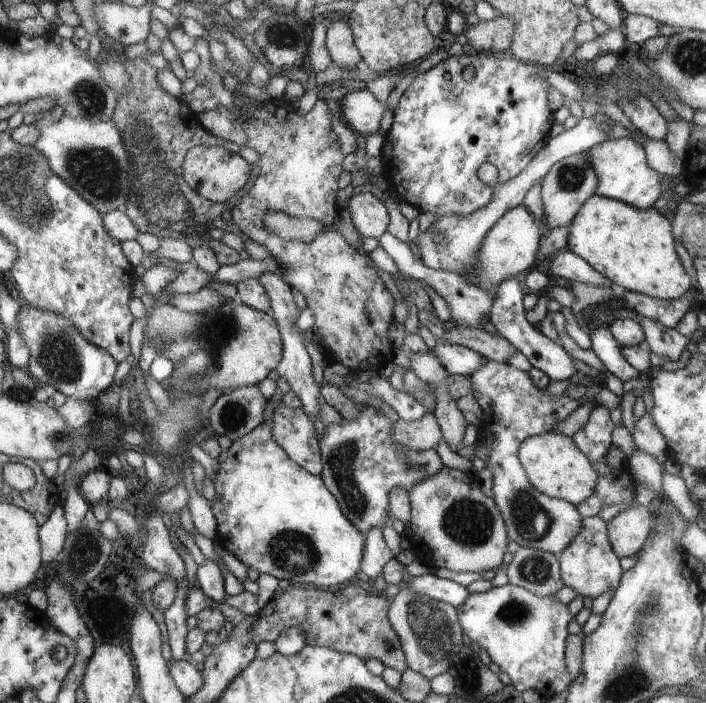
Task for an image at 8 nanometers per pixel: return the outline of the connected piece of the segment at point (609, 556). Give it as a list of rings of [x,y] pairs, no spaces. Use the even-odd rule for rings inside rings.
[[[596,515],[584,518],[577,538],[560,553],[560,562],[561,577],[565,586],[584,598],[591,597],[592,600],[610,590],[616,590],[624,574],[620,566],[620,557],[614,552],[609,541],[608,522]]]

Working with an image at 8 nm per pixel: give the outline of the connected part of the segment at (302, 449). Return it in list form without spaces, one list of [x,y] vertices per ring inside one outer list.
[[[278,406],[272,415],[273,439],[297,461],[298,465],[314,475],[324,470],[320,441],[308,413],[302,407]]]

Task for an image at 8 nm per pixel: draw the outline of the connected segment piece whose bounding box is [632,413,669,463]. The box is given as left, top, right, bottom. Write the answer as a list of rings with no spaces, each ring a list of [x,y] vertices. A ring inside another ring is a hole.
[[[647,413],[640,420],[636,420],[632,438],[638,450],[656,458],[659,463],[664,463],[669,459],[666,439],[650,418],[650,414]]]

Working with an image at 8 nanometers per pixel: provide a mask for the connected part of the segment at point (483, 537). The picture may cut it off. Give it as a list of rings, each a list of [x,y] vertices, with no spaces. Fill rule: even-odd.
[[[448,467],[442,468],[436,476],[430,476],[422,480],[416,487],[408,491],[412,520],[403,530],[403,536],[408,538],[410,548],[417,556],[417,560],[423,562],[430,569],[446,568],[453,572],[488,572],[502,564],[502,556],[506,554],[508,544],[508,528],[506,520],[497,506],[497,502],[488,498],[478,484],[478,476],[466,474]]]

